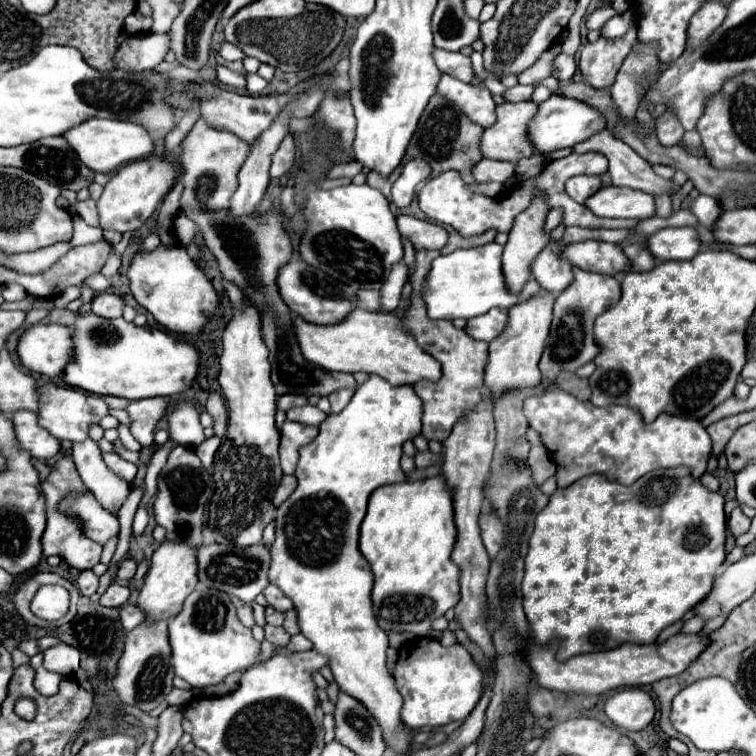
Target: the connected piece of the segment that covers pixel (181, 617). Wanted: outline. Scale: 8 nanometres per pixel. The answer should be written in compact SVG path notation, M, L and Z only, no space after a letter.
M205 587L195 589L185 599L183 611L169 621L169 641L175 675L197 689L219 685L229 673L249 667L261 647L261 643L251 635L251 629L239 621L229 595Z

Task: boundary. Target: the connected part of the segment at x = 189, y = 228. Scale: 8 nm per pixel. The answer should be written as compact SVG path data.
M182 210L173 221L173 231L177 241L182 245L187 245L194 241L196 235L196 224L191 221Z

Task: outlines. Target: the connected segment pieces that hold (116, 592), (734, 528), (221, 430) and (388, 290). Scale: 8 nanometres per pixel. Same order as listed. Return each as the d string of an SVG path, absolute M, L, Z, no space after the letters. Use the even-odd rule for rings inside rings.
M111 583L107 587L107 591L101 595L101 605L105 607L123 607L129 599L129 587L123 587L123 585L117 585L117 583Z
M737 507L737 509L733 509L733 513L731 513L731 517L729 517L729 531L737 537L737 535L741 535L741 533L747 533L749 523L751 523L751 519L747 519L747 517L743 515L743 511Z
M209 393L209 401L207 401L207 413L213 417L213 429L217 437L225 435L227 429L227 407L225 401L219 393Z
M403 259L393 265L391 275L385 281L385 287L381 287L381 309L383 311L395 311L399 307L399 297L407 281L407 273L409 273L409 267Z

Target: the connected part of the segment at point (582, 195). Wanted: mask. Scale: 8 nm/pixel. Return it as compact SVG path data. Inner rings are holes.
M577 175L577 177L571 177L565 185L565 191L567 195L577 201L577 203L583 203L589 195L593 195L597 189L601 187L601 175Z

